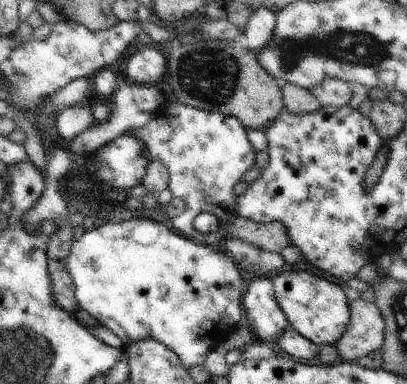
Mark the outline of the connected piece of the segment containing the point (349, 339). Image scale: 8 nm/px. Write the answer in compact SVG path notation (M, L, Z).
M362 297L350 302L349 310L348 329L335 345L342 359L346 362L357 362L382 349L386 323L377 303Z

